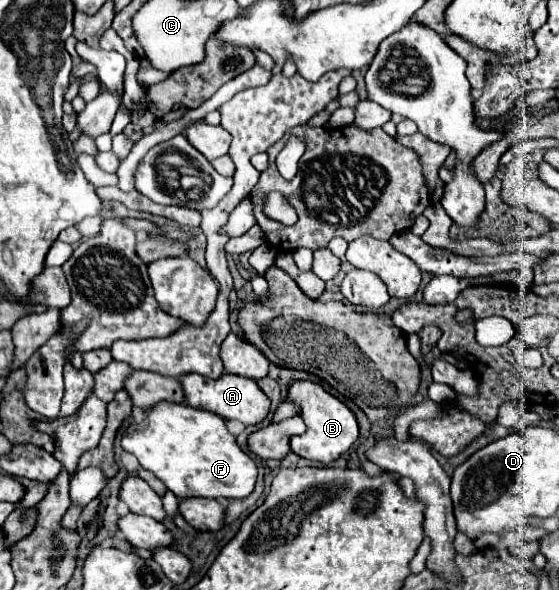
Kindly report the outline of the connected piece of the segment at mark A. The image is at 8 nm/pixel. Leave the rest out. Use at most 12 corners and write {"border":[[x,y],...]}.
{"border":[[179,376],[189,406],[261,422],[269,398],[251,378]]}

